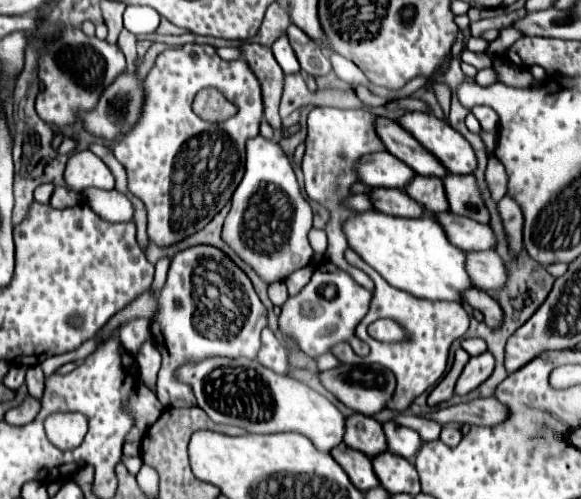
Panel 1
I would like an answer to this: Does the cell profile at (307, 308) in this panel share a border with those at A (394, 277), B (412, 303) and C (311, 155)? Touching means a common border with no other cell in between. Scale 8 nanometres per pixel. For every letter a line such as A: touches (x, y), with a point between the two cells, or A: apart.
A: apart
B: touches (363, 316)
C: touches (349, 275)

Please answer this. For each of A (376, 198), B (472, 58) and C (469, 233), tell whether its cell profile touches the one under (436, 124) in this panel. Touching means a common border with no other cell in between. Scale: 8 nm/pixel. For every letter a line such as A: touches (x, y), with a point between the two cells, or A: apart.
A: apart
B: apart
C: apart

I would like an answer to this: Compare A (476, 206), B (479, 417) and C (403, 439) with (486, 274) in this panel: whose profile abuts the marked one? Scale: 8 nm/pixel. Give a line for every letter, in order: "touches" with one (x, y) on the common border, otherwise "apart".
A: apart
B: apart
C: apart

